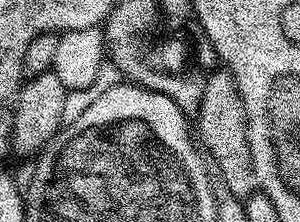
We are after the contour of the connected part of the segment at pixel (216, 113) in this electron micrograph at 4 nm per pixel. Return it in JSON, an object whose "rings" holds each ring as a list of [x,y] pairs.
{"rings":[[[217,68],[209,75],[211,76],[206,80],[205,87],[199,90],[201,103],[195,115],[195,134],[207,154],[209,149],[208,157],[212,165],[219,168],[227,188],[231,188],[231,192],[235,192],[237,198],[244,200],[259,190],[251,160],[251,144],[247,144],[245,105],[239,96],[239,88],[235,84],[233,75],[228,69]]]}

